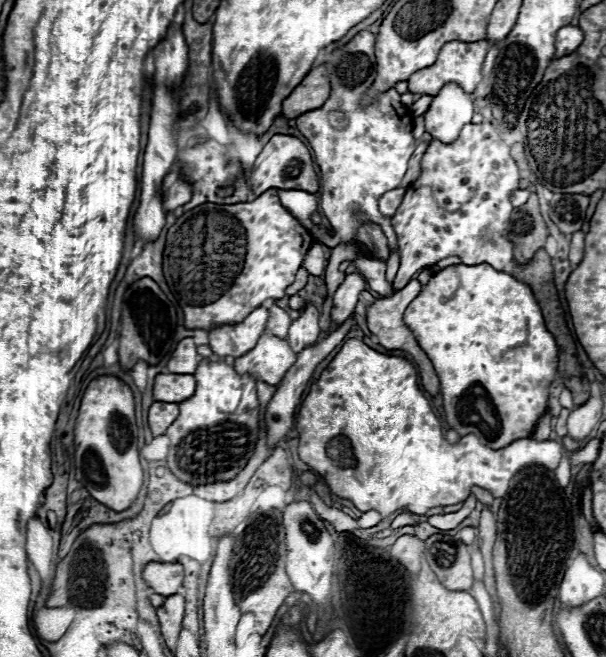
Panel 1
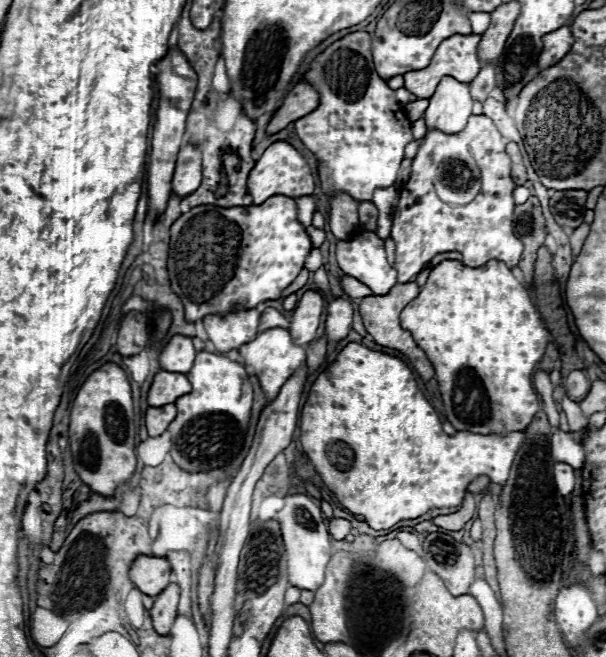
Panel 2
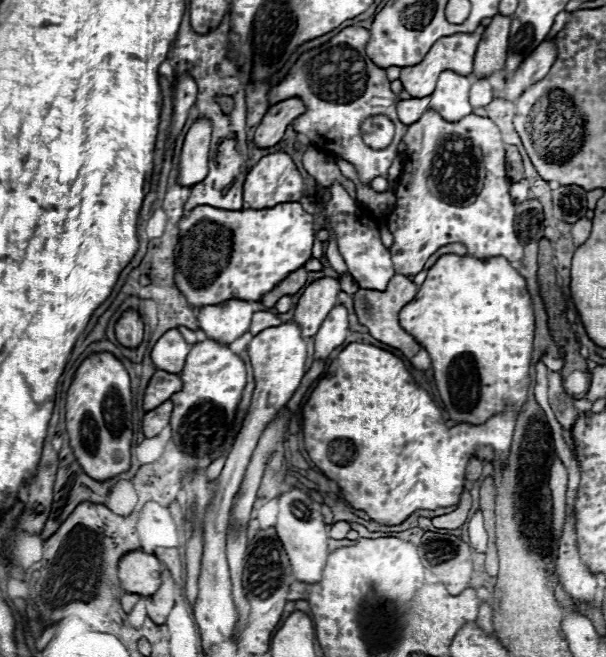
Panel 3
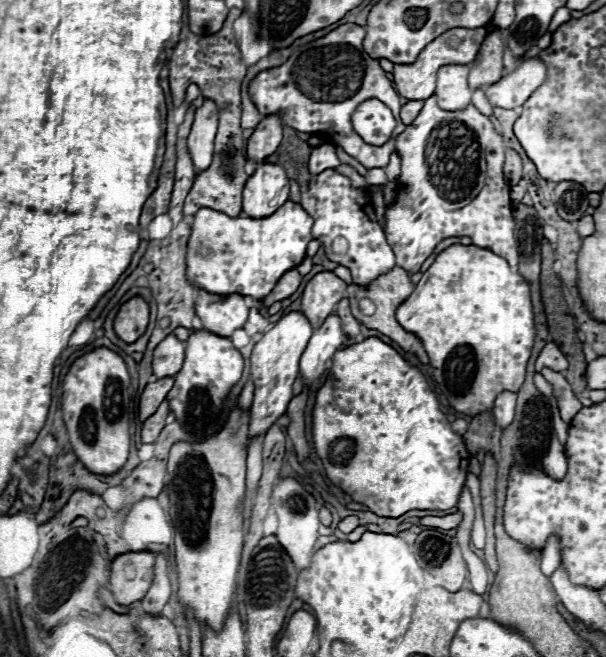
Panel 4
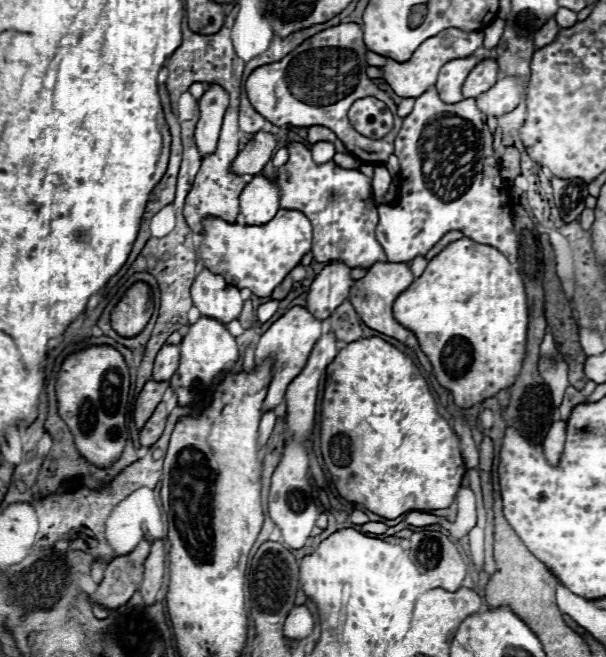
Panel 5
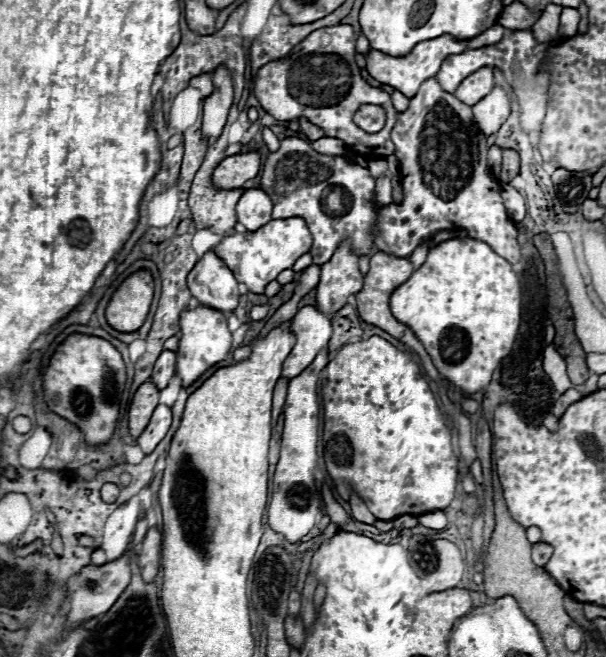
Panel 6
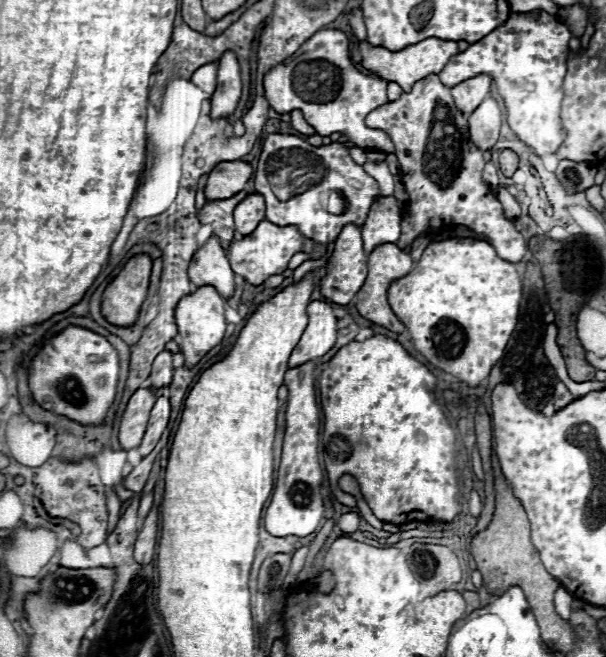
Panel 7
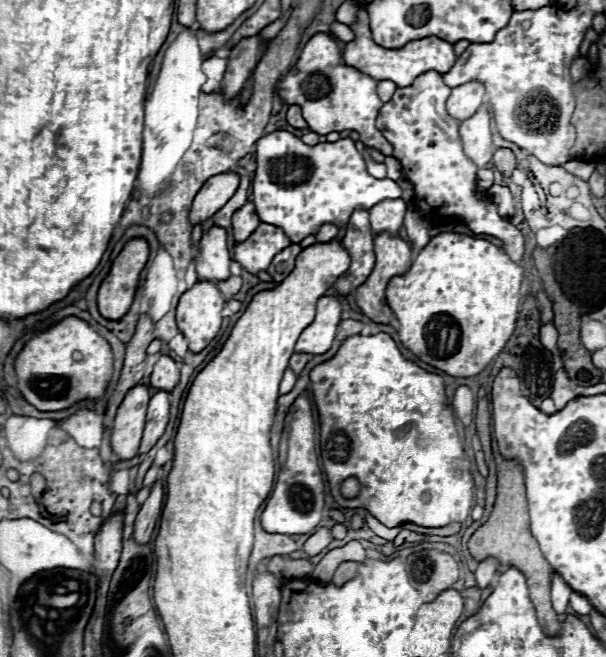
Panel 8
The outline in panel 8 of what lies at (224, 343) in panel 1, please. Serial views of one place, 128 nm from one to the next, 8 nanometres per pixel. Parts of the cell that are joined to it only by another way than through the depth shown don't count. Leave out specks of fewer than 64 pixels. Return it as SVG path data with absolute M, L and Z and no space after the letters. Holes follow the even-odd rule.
M212 226L202 236L194 264L196 264L198 280L220 282L230 278L230 252L228 252L224 228Z

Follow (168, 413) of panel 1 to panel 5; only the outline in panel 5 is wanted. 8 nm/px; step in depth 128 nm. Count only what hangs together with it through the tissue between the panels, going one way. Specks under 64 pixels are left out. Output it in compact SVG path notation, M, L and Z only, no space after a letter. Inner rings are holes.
M160 402L158 408L154 410L154 414L150 416L150 420L146 422L146 426L140 430L140 444L142 446L152 446L162 436L164 426L166 426L166 418L168 418L166 404Z

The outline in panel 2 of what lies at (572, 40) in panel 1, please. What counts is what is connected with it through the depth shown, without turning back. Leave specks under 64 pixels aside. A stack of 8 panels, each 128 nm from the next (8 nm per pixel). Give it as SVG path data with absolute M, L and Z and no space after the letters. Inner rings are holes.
M562 26L562 28L550 32L548 36L544 36L544 50L538 58L540 70L550 68L552 64L560 62L568 54L568 48L572 48L572 40L574 40L574 36L570 32L570 26Z

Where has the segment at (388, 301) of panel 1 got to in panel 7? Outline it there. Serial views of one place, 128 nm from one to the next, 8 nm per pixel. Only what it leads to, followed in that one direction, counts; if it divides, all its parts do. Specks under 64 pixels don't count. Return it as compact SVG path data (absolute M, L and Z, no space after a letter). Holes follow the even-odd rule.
M382 244L382 246L378 246L378 248L370 254L370 258L368 258L368 278L366 278L364 286L360 288L360 292L356 294L356 308L358 308L358 312L360 312L366 320L384 326L384 328L388 328L390 332L396 332L396 334L404 332L404 324L394 316L394 312L392 312L390 306L388 306L386 292L388 292L388 288L390 288L390 284L392 284L394 280L406 276L412 268L414 268L414 262L412 262L410 254L406 254L406 252L404 252L402 248L398 248L396 244Z

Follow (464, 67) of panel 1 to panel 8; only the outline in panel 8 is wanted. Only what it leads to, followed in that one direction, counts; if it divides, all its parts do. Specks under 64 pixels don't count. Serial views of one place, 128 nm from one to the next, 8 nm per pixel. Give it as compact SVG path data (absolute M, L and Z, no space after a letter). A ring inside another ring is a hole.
M364 8L358 12L358 22L354 26L350 26L350 28L354 30L356 38L344 46L344 54L342 54L344 62L348 66L352 66L352 68L356 68L356 70L372 76L374 80L392 80L400 88L406 88L420 74L424 74L428 70L436 70L436 72L444 74L456 62L454 44L450 44L446 40L440 40L436 36L428 36L428 38L422 38L422 40L412 40L406 46L396 48L396 50L388 50L388 48L382 48L382 46L374 44L372 36L370 36L370 28L368 28L368 14L366 14Z

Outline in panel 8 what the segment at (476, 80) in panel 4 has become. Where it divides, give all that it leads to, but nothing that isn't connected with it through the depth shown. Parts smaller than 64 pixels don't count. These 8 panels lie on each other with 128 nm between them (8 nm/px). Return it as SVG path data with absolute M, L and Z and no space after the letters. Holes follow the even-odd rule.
M468 82L452 88L452 94L446 102L446 110L456 120L466 120L478 112L484 104L484 86L480 82Z

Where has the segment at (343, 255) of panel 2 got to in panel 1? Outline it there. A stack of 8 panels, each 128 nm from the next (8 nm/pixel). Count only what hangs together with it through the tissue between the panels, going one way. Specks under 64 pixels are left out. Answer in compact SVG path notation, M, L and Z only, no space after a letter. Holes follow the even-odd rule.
M356 256L352 262L342 262L340 264L340 272L346 272L348 266L354 266L366 280L366 284L382 294L382 296L390 296L392 294L392 286L386 282L386 264L374 256Z

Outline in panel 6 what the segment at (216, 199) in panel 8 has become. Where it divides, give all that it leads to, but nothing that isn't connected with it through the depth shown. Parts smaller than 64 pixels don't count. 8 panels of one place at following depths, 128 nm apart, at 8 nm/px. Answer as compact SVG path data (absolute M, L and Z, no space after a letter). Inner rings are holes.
M256 150L246 154L236 154L232 158L228 156L218 164L212 180L218 188L226 188L226 190L242 188L246 180L252 180L258 176L260 166L262 166L262 158Z

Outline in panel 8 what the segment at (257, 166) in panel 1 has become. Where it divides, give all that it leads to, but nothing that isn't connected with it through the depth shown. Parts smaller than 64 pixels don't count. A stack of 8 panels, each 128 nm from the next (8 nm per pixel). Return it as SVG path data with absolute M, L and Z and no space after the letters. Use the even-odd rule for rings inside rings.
M252 202L244 204L244 208L238 208L232 216L232 230L236 242L244 242L260 224L260 218L256 216L256 208Z

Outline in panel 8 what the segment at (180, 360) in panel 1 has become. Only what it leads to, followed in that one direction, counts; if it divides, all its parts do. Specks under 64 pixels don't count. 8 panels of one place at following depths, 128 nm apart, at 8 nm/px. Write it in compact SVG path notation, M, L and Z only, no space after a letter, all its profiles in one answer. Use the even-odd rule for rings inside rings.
M162 354L158 358L158 362L154 364L154 370L150 376L150 386L170 392L178 384L178 380L180 380L180 370L176 368L176 362L168 354Z

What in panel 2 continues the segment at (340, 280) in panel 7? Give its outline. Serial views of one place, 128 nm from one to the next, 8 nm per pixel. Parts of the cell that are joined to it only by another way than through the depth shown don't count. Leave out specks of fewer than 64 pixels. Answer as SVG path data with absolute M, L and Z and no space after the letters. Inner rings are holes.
M310 290L300 298L288 328L296 346L306 346L316 338L322 310L324 310L324 296L320 292Z

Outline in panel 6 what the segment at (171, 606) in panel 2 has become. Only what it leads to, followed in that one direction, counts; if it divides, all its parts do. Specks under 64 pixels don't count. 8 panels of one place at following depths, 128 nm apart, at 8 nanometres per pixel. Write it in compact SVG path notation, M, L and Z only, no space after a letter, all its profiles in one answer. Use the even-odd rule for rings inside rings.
M150 528L138 554L138 566L142 570L144 582L148 584L156 578L160 568L160 546L162 546L162 534L156 528Z

